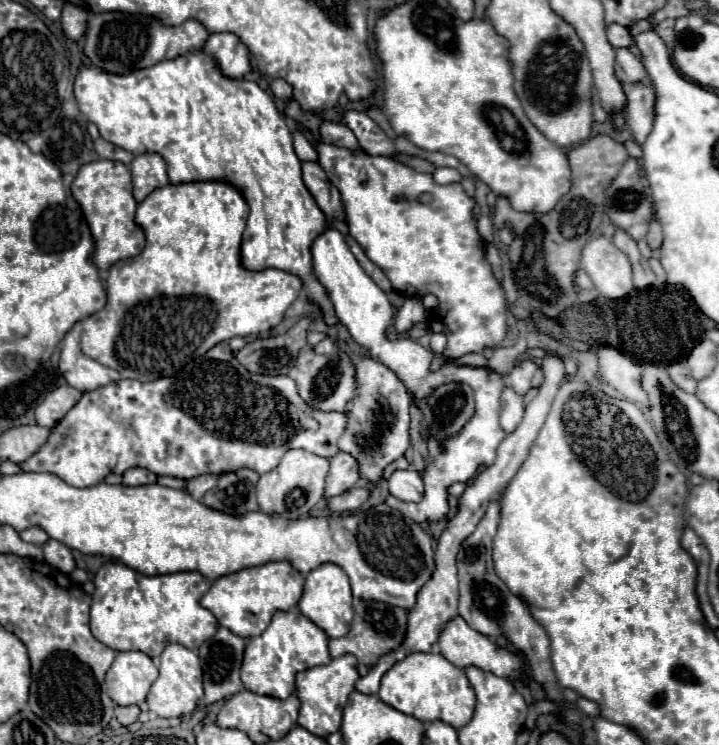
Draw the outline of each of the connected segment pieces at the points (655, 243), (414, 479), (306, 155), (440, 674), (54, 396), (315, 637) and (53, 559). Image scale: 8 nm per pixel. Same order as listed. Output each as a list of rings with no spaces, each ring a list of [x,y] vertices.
[[[654,220],[654,222],[650,224],[650,232],[648,232],[648,236],[646,236],[646,242],[648,242],[650,250],[658,250],[658,248],[662,246],[662,226],[660,226],[658,220]]]
[[[396,470],[388,480],[390,494],[404,502],[420,502],[424,498],[424,482],[416,470]]]
[[[294,130],[294,148],[296,148],[296,154],[300,160],[312,160],[312,162],[318,160],[316,148],[298,130]]]
[[[434,652],[410,654],[404,660],[396,662],[382,676],[378,696],[388,706],[404,714],[410,714],[422,722],[442,720],[454,728],[462,728],[464,724],[468,724],[476,706],[476,694],[472,692],[472,686],[468,684],[464,670],[456,668],[442,654]]]
[[[60,386],[60,388],[52,390],[44,398],[44,402],[36,408],[36,422],[38,422],[38,426],[52,428],[80,400],[80,396],[82,394],[78,390],[74,390],[72,386]]]
[[[300,610],[276,612],[268,628],[254,638],[248,638],[240,678],[246,690],[274,698],[288,698],[294,692],[294,678],[298,672],[330,662],[328,636],[314,622],[300,614]]]
[[[48,540],[48,542],[42,546],[42,550],[44,550],[44,560],[46,560],[50,566],[58,568],[60,572],[70,574],[70,572],[76,568],[76,560],[74,560],[72,552],[70,552],[62,542],[58,542],[58,540]]]

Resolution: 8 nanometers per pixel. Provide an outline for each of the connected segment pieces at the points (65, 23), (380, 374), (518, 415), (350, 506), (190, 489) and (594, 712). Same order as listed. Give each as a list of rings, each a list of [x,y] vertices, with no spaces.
[[[64,4],[62,8],[62,28],[64,28],[64,34],[72,40],[78,40],[84,36],[86,32],[86,18],[88,18],[88,12],[74,6],[74,4]]]
[[[354,356],[352,366],[356,378],[356,394],[348,404],[348,422],[344,434],[338,440],[338,448],[340,452],[346,452],[352,458],[356,458],[362,480],[378,484],[384,476],[386,466],[402,458],[410,446],[410,394],[404,388],[404,384],[396,380],[396,374],[390,368],[386,368],[382,362],[370,356]]]
[[[504,388],[502,392],[502,416],[500,416],[500,426],[504,428],[506,434],[514,432],[516,426],[520,424],[522,416],[524,416],[524,400],[520,400],[520,396],[516,396],[516,392],[512,392],[512,388]]]
[[[350,488],[340,496],[328,498],[328,508],[332,512],[352,512],[352,510],[358,510],[366,498],[368,498],[366,488]]]
[[[196,476],[192,480],[186,482],[186,492],[194,498],[200,500],[204,496],[204,492],[208,492],[208,488],[212,488],[212,484],[216,484],[220,476]]]
[[[578,698],[576,702],[576,708],[580,710],[580,712],[584,712],[584,714],[588,714],[588,716],[598,716],[598,706],[592,702],[592,700],[586,700],[586,698]]]

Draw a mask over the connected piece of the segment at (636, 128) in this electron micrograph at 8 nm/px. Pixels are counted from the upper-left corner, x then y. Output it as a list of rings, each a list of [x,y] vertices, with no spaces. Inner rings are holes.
[[[638,82],[638,84],[624,84],[624,92],[628,98],[626,106],[626,122],[634,134],[634,140],[642,146],[652,130],[654,122],[654,90],[652,86]]]

